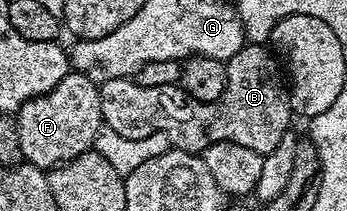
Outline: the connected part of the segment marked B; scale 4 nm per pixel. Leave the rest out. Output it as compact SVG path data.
M247 42L246 46L240 49L240 53L225 60L225 65L228 73L228 85L224 85L224 93L220 98L211 103L196 101L178 85L145 87L135 83L133 78L104 81L98 89L103 124L113 132L130 139L148 137L149 134L157 131L166 133L171 148L179 151L201 153L213 143L235 143L244 145L244 149L252 149L258 155L270 155L272 149L276 149L276 145L280 145L280 137L284 137L291 130L290 91L284 82L279 60L269 46Z

